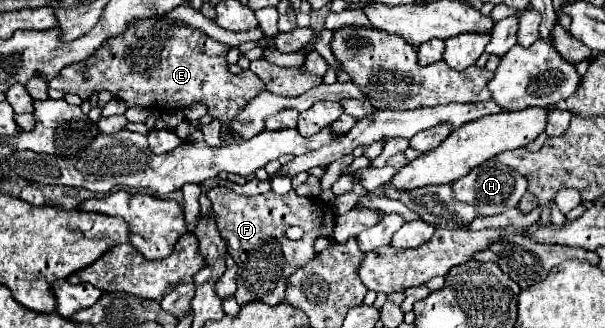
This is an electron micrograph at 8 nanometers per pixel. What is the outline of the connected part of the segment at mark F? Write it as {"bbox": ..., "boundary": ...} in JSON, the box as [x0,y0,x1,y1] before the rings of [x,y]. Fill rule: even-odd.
{"bbox":[207,188,335,304],"boundary":[[[211,188],[207,192],[211,200],[211,210],[215,214],[217,228],[221,238],[227,242],[227,252],[239,266],[237,272],[237,292],[235,298],[239,304],[261,300],[265,304],[279,304],[285,296],[285,284],[293,270],[301,268],[309,258],[313,258],[313,240],[319,236],[329,238],[333,234],[335,212],[330,204],[320,198],[299,198],[295,190],[287,194],[261,194],[244,196],[231,188]],[[291,226],[303,228],[301,240],[289,240],[285,230]]]}

